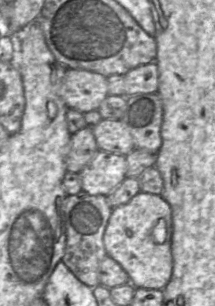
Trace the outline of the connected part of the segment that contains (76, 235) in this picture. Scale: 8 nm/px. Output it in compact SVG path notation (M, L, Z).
M83 190L67 195L63 203L66 246L61 261L82 283L91 288L100 285L98 268L107 255L103 235L112 209L107 196L90 195Z

